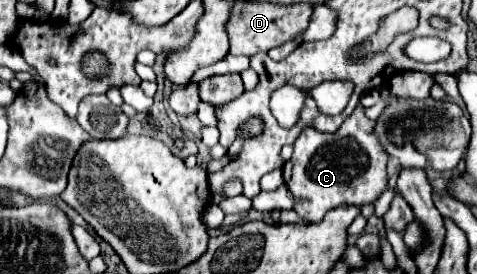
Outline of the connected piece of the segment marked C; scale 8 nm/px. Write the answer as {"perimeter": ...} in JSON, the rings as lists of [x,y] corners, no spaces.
{"perimeter":[[[358,105],[354,113],[342,123],[336,133],[320,133],[316,129],[304,129],[294,143],[294,155],[284,163],[284,181],[294,195],[294,211],[308,223],[318,223],[326,211],[338,205],[368,205],[374,203],[386,189],[386,161],[388,155],[374,133],[376,121],[364,115],[364,107]]]}

